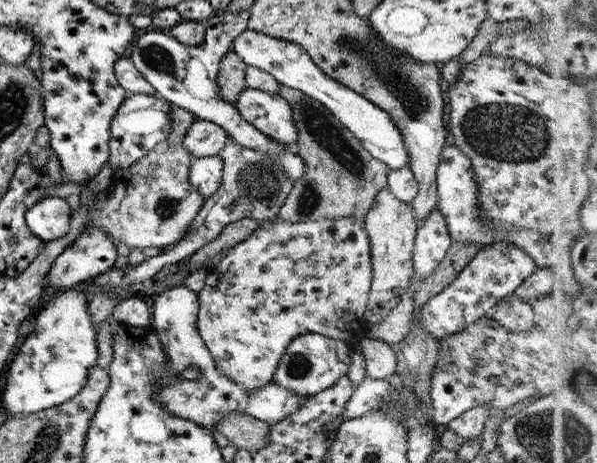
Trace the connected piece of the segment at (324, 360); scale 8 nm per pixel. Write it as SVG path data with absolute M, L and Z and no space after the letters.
M305 333L295 337L289 343L281 359L277 362L272 376L272 382L277 387L289 389L299 397L307 397L323 392L339 382L349 372L349 351L353 342L339 341L339 339L327 339L323 335Z

